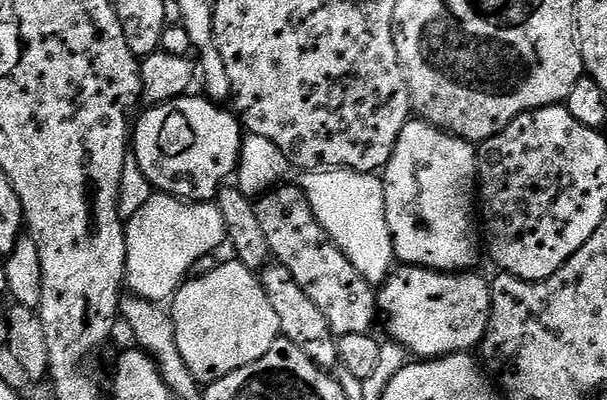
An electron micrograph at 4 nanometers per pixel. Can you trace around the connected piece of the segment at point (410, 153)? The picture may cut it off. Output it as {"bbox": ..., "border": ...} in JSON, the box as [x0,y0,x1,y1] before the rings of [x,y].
{"bbox":[384,118,480,273],"border":[[[411,118],[400,130],[392,158],[384,169],[386,221],[394,239],[395,257],[403,265],[435,272],[465,273],[473,269],[478,248],[480,252],[479,237],[474,237],[477,187],[475,145]]]}

